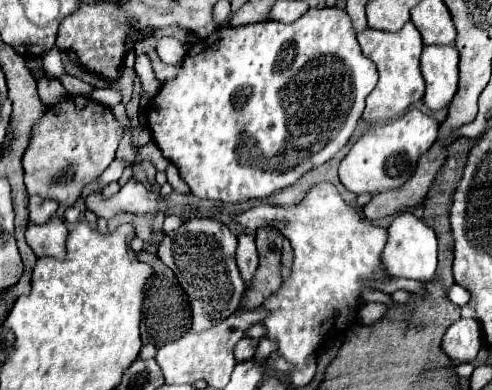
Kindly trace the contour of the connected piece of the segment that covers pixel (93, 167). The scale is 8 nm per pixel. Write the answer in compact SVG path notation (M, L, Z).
M65 96L59 104L51 106L39 126L35 128L35 134L31 138L31 144L23 156L23 168L25 168L25 188L27 194L37 194L43 198L57 200L63 206L73 206L77 202L79 192L97 176L103 174L103 170L113 162L117 144L123 136L123 126L115 120L109 108L89 100L87 96Z

